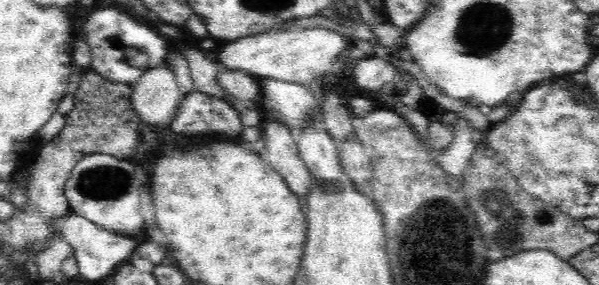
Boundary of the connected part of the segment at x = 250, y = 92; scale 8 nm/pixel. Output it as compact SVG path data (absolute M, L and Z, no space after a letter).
M222 68L217 75L217 83L227 94L234 96L239 101L257 100L260 95L260 85L257 76L245 71L236 71Z

